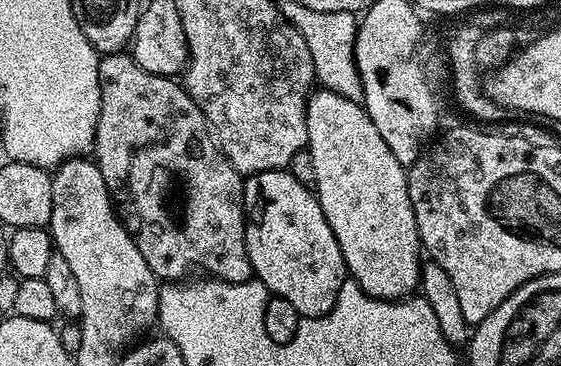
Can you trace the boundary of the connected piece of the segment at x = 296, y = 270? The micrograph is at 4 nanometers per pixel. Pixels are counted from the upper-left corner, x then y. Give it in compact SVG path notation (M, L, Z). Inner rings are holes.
M289 170L254 172L243 182L243 219L247 222L245 246L254 279L261 281L271 296L280 296L285 298L285 302L290 302L300 317L329 314L349 273L341 246L337 246L337 238L333 238L333 230L329 230L329 222L325 222L318 195L301 186Z

